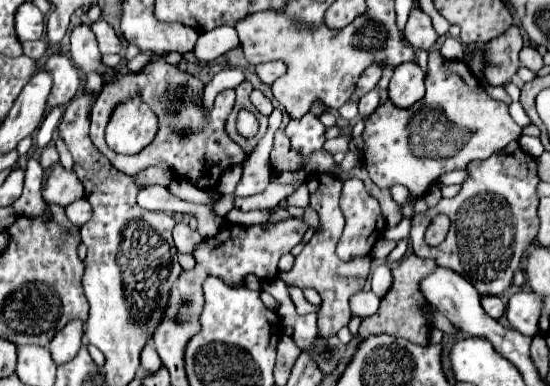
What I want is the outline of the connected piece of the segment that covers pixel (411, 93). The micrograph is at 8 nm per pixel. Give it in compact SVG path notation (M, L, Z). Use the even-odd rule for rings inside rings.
M417 63L399 65L389 83L389 101L399 109L409 109L425 95L423 81L423 71Z

